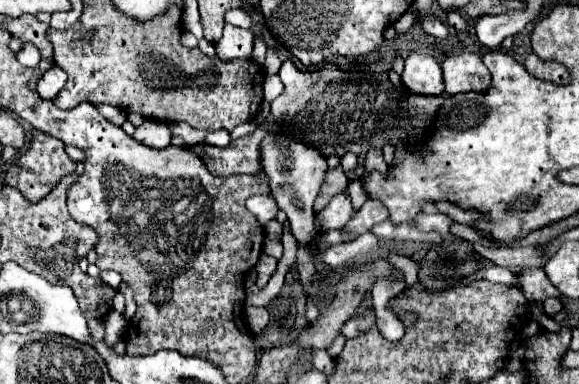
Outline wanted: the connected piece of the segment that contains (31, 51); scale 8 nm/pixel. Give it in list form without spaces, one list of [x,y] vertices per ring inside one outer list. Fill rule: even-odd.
[[[26,44],[16,56],[18,56],[18,60],[20,60],[22,66],[34,68],[34,66],[38,66],[40,62],[40,53],[34,44]]]

